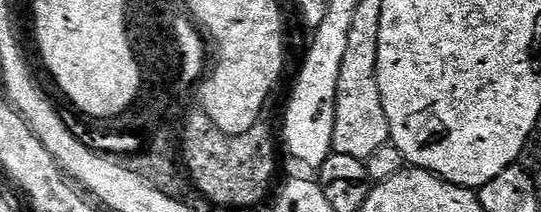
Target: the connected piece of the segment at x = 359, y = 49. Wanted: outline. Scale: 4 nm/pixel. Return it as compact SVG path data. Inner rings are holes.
M352 40L348 44L338 81L338 102L334 107L336 124L333 153L367 160L390 142L388 116L378 91L378 52L373 41Z

